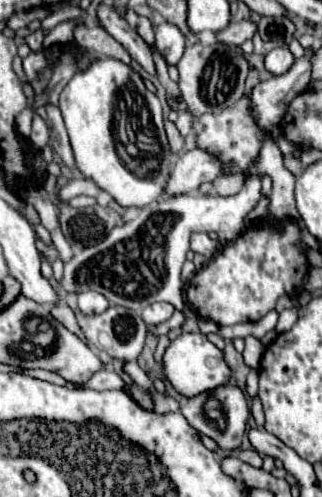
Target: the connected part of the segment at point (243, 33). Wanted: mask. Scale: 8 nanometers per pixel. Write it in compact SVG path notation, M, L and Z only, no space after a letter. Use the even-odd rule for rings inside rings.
M230 22L230 26L218 34L218 42L228 46L242 46L244 40L254 36L256 28L258 26L252 22Z

